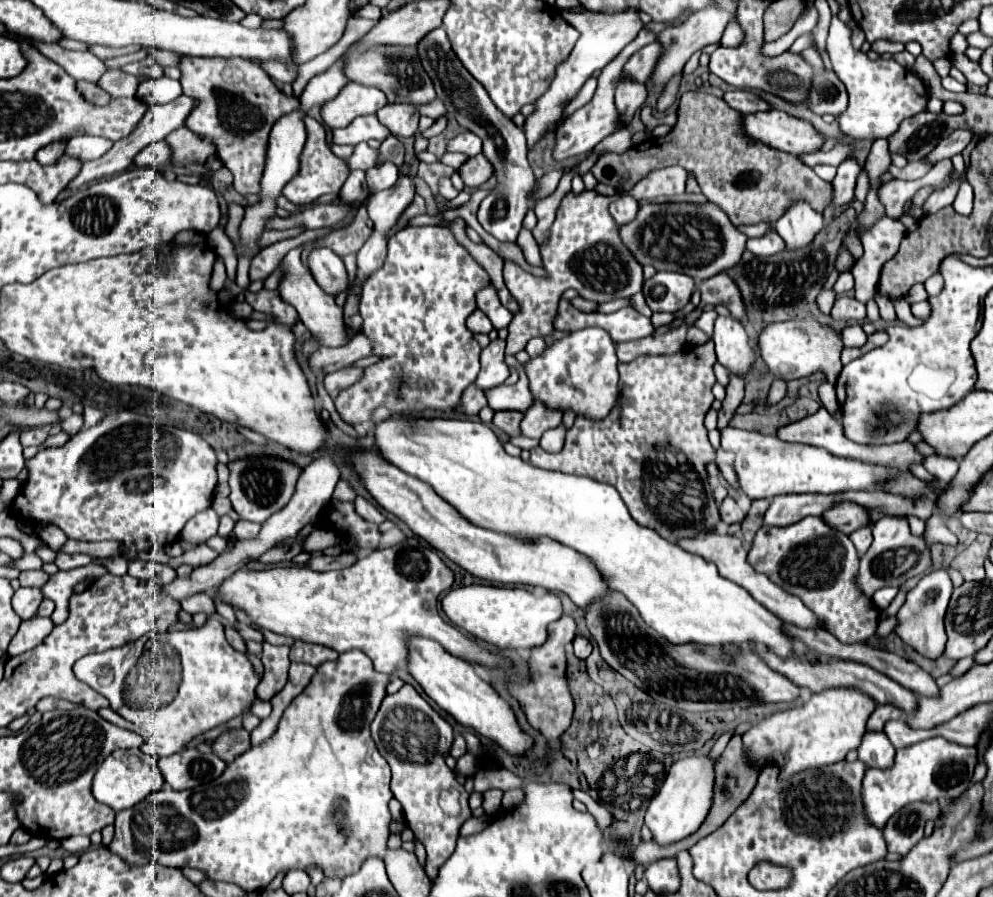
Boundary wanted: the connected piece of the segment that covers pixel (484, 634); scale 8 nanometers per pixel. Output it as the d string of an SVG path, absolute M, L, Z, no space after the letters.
M471 584L449 590L441 602L447 618L467 634L493 644L501 650L531 650L547 640L547 626L563 616L559 596L551 592L535 594L527 588L503 588L487 584Z

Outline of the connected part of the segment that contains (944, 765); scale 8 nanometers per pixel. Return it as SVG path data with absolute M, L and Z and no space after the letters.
M929 738L907 750L897 750L895 766L891 770L867 770L861 788L863 812L867 820L883 830L889 818L901 810L905 804L917 800L937 800L937 798L959 798L973 776L973 768L977 764L977 750L947 742L945 738Z

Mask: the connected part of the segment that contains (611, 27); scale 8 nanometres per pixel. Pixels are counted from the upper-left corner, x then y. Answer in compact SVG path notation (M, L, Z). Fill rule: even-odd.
M563 10L563 18L567 22L571 22L571 26L575 26L581 32L581 38L577 40L569 58L557 66L557 72L555 72L555 78L553 78L549 90L535 102L535 110L525 120L523 132L525 132L525 138L527 138L527 148L529 150L535 144L539 144L541 138L547 132L551 132L557 126L557 122L563 118L565 108L579 94L581 86L591 76L599 74L603 70L603 66L607 66L643 28L643 24L639 20L639 14L635 10L627 10L625 14L595 14L595 12L589 12L589 10L583 12L583 14L573 14L569 10Z

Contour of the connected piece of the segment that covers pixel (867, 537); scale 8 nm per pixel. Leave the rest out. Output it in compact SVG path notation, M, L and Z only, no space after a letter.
M861 526L859 530L851 532L851 534L849 534L849 538L851 538L851 542L855 544L855 548L857 548L859 556L861 556L861 554L865 554L865 552L867 552L867 548L871 546L871 542L873 542L871 526Z

